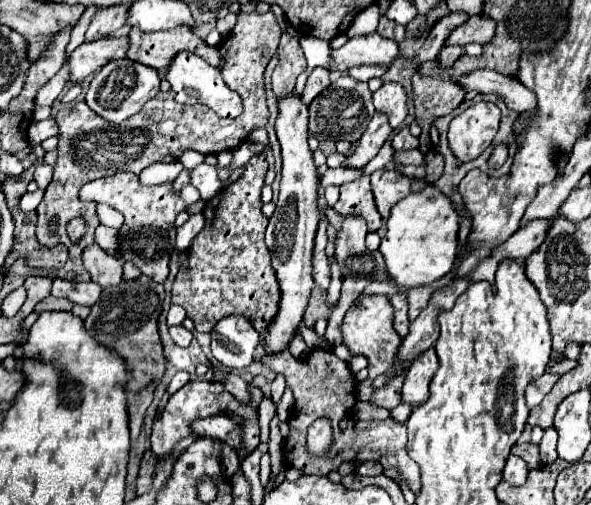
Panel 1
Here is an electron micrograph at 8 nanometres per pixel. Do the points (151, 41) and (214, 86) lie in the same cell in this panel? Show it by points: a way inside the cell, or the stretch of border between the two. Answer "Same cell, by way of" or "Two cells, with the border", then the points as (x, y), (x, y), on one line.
Two cells, with the border (163, 76), (174, 55), (183, 50), (188, 50), (200, 56), (211, 66), (219, 67)

